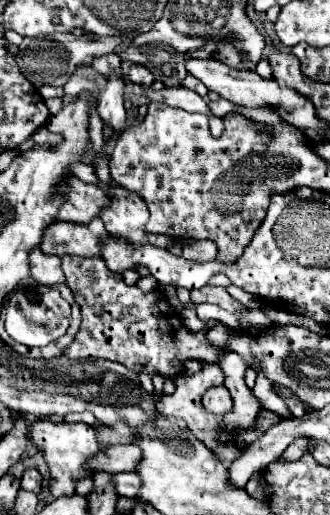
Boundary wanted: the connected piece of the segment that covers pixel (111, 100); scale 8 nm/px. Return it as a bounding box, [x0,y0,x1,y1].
[97,76,127,134]

